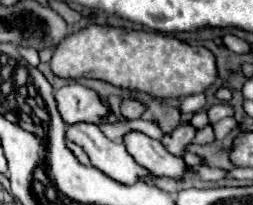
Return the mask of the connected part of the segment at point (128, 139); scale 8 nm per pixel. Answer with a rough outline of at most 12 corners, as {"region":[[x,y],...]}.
{"region":[[126,133],[124,145],[152,175],[176,181],[188,177],[184,159],[158,139]]}

